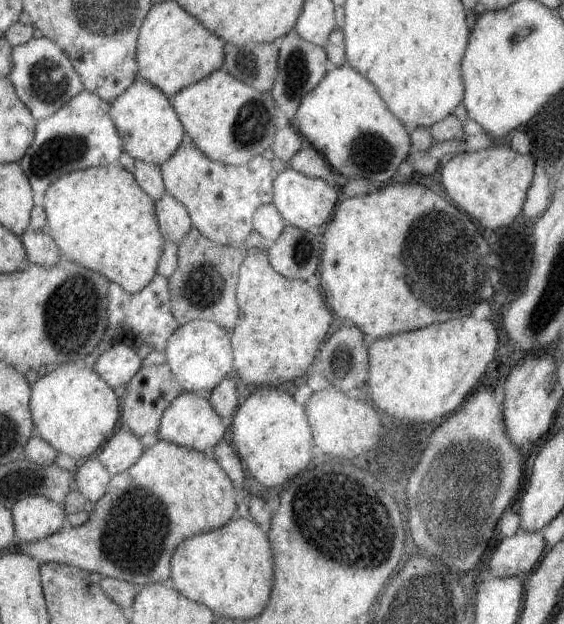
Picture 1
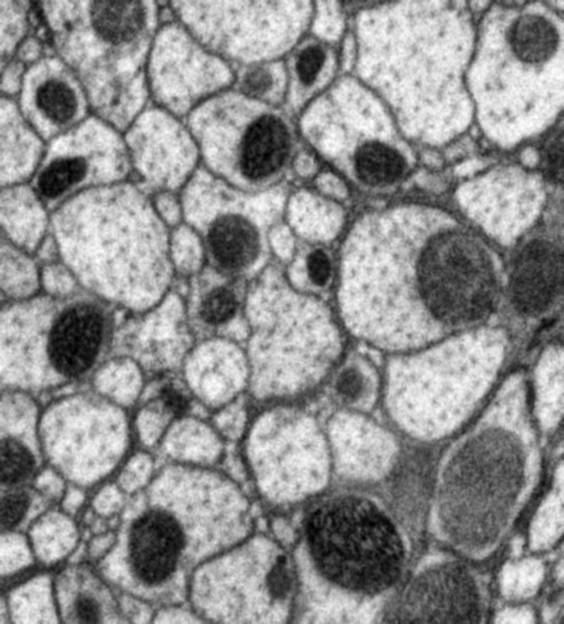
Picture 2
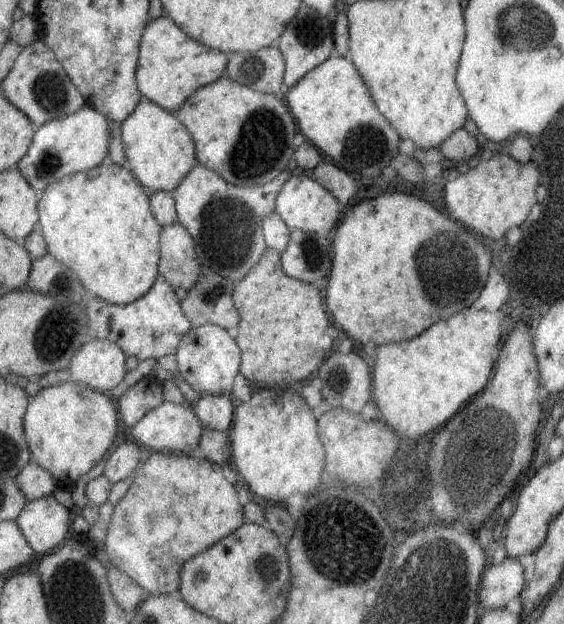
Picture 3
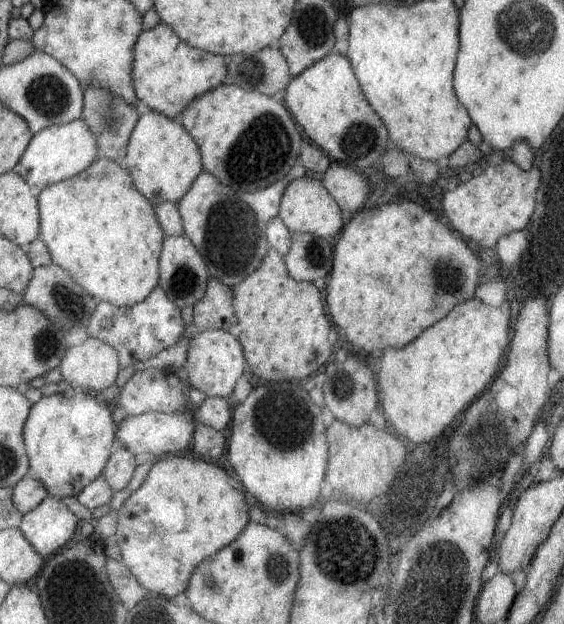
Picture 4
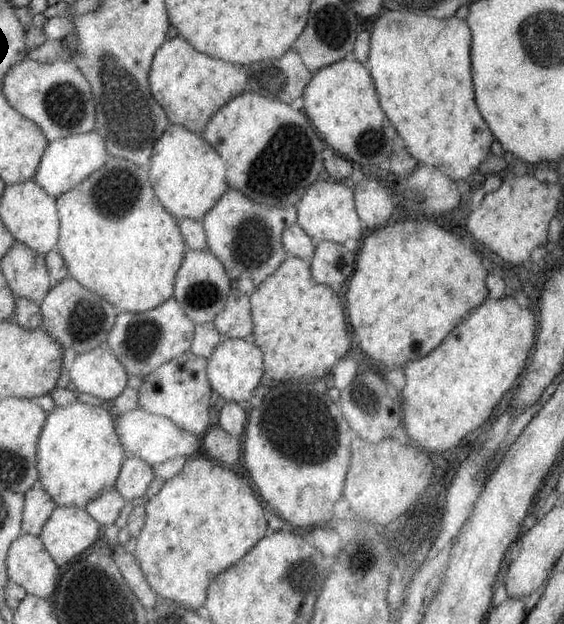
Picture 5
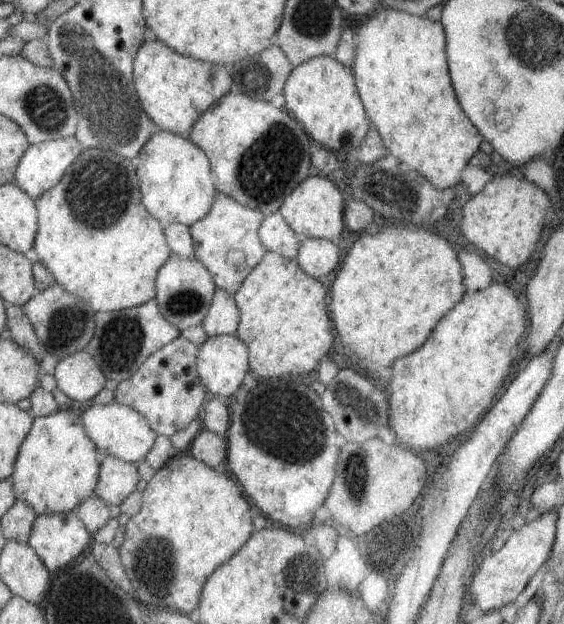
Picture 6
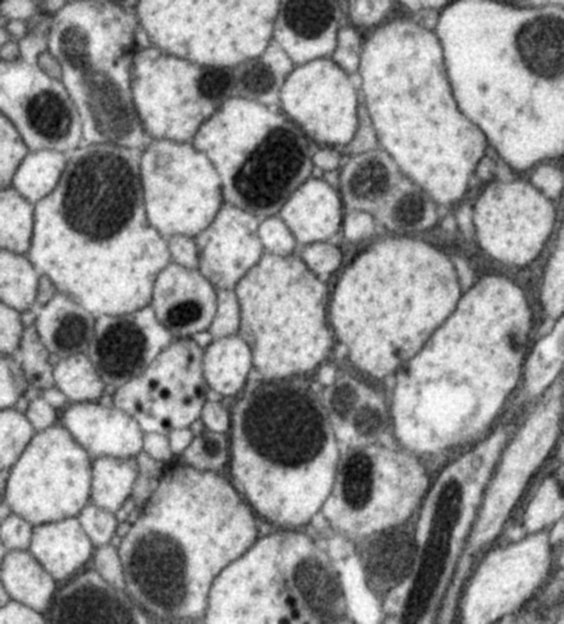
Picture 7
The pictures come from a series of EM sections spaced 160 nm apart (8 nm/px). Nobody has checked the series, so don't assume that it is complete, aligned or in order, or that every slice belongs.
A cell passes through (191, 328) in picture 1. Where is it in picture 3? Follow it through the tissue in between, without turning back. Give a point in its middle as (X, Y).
(209, 358)

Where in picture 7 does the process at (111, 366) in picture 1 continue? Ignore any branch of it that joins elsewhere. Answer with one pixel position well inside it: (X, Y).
(77, 377)

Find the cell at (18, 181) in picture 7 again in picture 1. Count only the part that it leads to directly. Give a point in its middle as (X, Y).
(84, 136)

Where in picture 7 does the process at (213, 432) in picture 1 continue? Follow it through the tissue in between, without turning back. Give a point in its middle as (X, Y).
(106, 432)

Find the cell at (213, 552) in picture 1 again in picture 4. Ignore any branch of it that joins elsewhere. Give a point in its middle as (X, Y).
(251, 588)

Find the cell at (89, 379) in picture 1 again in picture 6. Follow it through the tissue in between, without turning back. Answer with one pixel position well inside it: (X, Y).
(59, 468)

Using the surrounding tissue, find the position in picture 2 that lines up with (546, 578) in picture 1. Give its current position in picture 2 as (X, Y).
(559, 590)

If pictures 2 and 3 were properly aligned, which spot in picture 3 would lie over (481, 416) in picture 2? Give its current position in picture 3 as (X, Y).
(469, 404)

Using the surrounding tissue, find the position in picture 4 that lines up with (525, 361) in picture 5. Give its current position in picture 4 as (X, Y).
(508, 354)

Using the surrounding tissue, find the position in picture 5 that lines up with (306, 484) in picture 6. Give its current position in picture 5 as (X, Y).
(322, 489)

